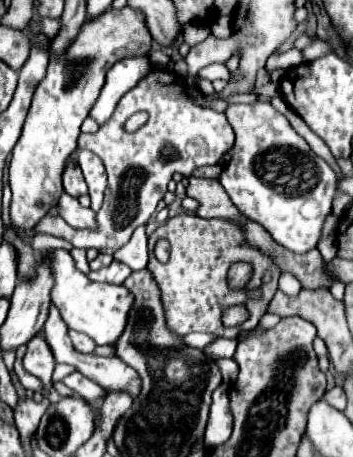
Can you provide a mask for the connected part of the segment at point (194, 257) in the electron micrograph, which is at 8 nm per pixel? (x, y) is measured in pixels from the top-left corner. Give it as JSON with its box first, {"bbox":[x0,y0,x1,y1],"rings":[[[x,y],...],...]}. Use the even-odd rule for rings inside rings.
{"bbox":[147,214,279,340],"rings":[[[179,214],[175,218],[169,218],[163,226],[159,226],[151,236],[149,236],[149,264],[147,270],[153,274],[159,290],[161,290],[161,300],[165,308],[165,320],[167,328],[175,334],[189,334],[189,332],[205,332],[213,334],[217,338],[229,338],[235,340],[239,334],[253,330],[259,324],[259,318],[267,312],[267,306],[277,292],[277,280],[279,280],[279,270],[269,262],[269,258],[261,258],[257,250],[251,246],[245,246],[241,238],[241,230],[235,228],[235,224],[225,222],[225,220],[205,220],[199,218],[197,214]],[[159,238],[165,238],[171,244],[171,258],[167,264],[157,262],[153,248]],[[235,262],[247,262],[253,266],[253,276],[247,282],[245,288],[261,288],[261,300],[249,300],[245,296],[245,290],[231,290],[227,284],[227,272],[231,264]],[[265,276],[271,276],[265,280]],[[235,304],[245,304],[249,310],[249,320],[243,322],[241,326],[235,328],[225,328],[221,324],[221,314],[227,306]]]}

